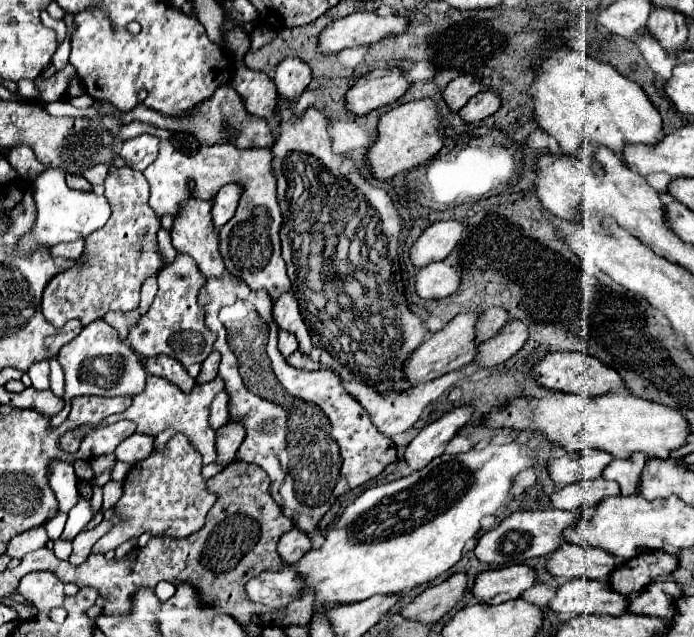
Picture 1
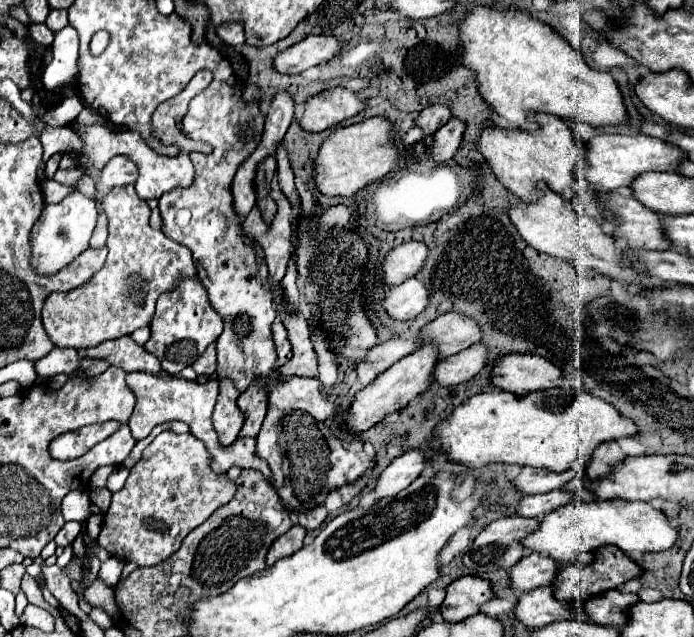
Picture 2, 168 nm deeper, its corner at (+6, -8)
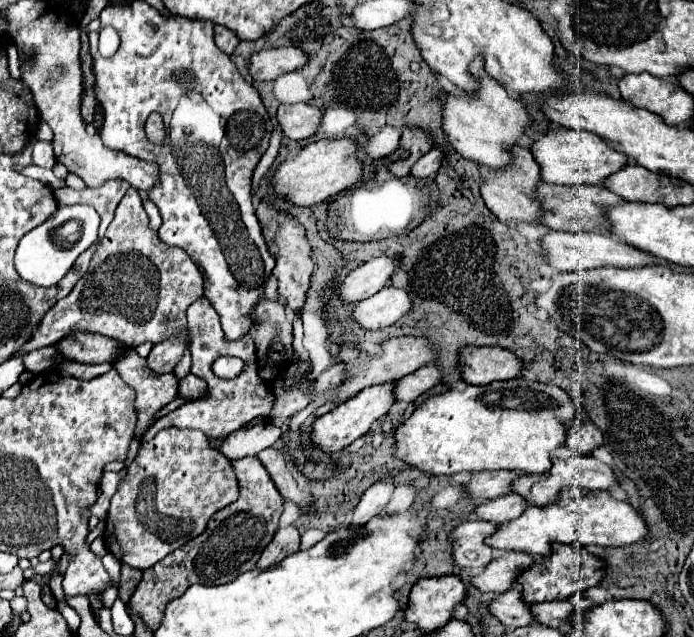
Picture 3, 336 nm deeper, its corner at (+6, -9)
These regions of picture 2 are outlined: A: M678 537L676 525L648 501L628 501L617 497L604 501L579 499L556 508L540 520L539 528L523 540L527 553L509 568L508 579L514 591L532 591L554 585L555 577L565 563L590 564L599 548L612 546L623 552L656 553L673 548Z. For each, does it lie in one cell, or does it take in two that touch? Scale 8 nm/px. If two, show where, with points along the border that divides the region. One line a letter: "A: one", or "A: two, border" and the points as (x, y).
A: two, border (527, 551), (531, 550), (547, 555), (556, 562), (563, 564)

